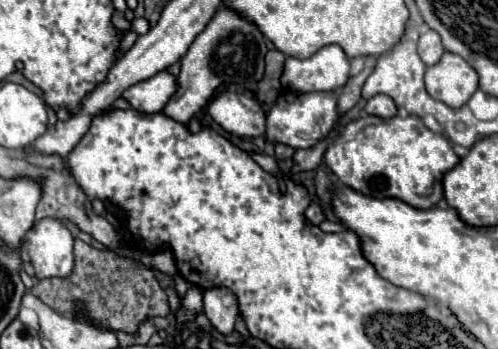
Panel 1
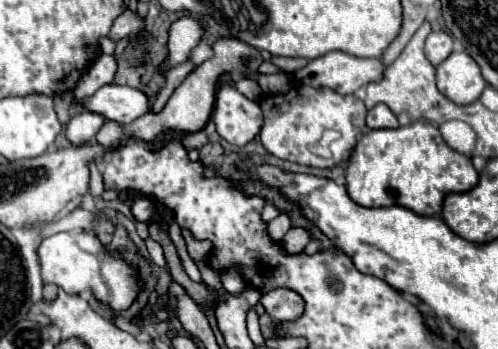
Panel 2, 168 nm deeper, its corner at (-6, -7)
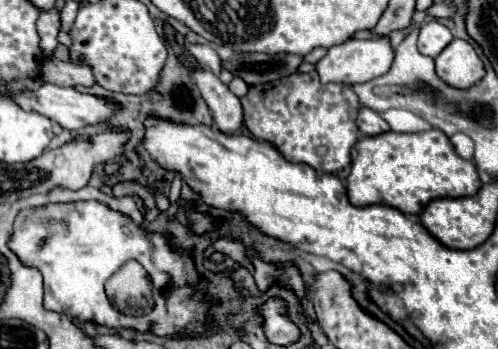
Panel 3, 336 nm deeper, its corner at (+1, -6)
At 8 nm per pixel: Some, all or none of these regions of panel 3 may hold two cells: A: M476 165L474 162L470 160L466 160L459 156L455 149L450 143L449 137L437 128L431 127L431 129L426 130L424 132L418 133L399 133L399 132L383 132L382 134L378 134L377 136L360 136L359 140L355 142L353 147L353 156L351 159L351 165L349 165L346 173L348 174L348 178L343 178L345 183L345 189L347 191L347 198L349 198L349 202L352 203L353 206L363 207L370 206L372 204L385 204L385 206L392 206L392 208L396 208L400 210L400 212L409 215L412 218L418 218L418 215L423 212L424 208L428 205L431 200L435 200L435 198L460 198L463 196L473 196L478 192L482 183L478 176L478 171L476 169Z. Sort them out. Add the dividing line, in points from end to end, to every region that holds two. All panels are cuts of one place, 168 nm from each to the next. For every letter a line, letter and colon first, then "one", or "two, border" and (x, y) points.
A: one

